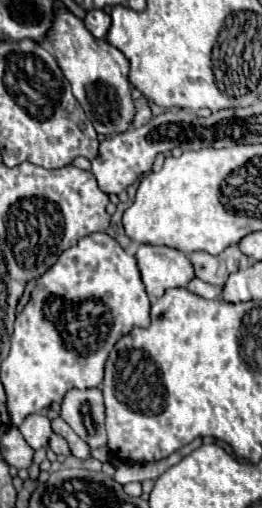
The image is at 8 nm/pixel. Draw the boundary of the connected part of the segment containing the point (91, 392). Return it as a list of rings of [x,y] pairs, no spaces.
[[[99,387],[73,389],[61,403],[61,417],[93,449],[107,445],[105,405]]]

